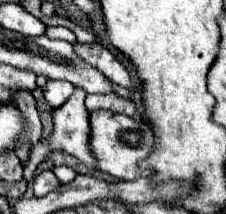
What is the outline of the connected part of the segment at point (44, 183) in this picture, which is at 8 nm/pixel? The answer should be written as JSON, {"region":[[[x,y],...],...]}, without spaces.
{"region":[[[50,170],[40,172],[34,180],[34,196],[44,196],[56,188],[60,188],[60,182],[56,180],[56,176]]]}

